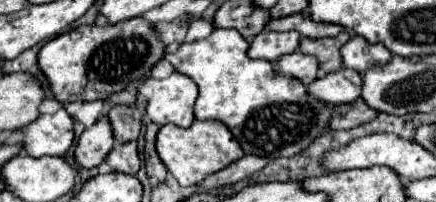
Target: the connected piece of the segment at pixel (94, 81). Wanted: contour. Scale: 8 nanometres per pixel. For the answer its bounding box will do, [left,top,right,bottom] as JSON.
[38,16,166,102]

